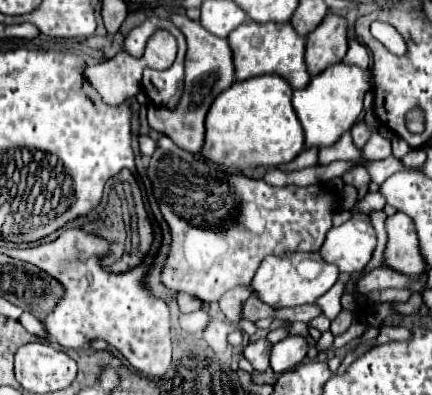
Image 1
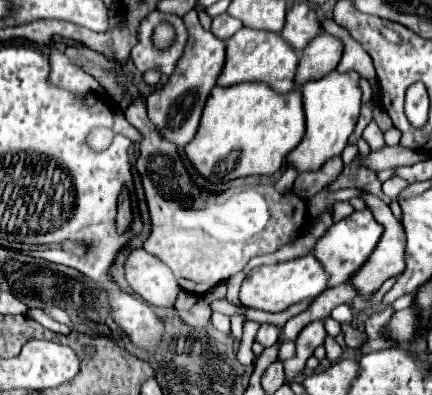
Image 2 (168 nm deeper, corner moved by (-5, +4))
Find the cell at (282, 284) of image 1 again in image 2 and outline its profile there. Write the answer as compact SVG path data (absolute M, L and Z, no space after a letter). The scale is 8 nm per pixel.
M307 254L297 260L253 268L241 284L239 302L247 308L257 308L257 310L265 310L265 312L283 312L291 304L301 302L303 298L319 296L325 288L327 288L327 274L325 274L323 266L317 262L317 258L313 254Z

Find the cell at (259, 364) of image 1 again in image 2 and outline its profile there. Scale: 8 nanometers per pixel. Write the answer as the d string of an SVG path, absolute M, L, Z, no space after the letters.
M267 322L261 324L261 328L257 332L257 342L261 342L265 348L269 348L277 342L277 338L279 338L279 326L267 324Z

